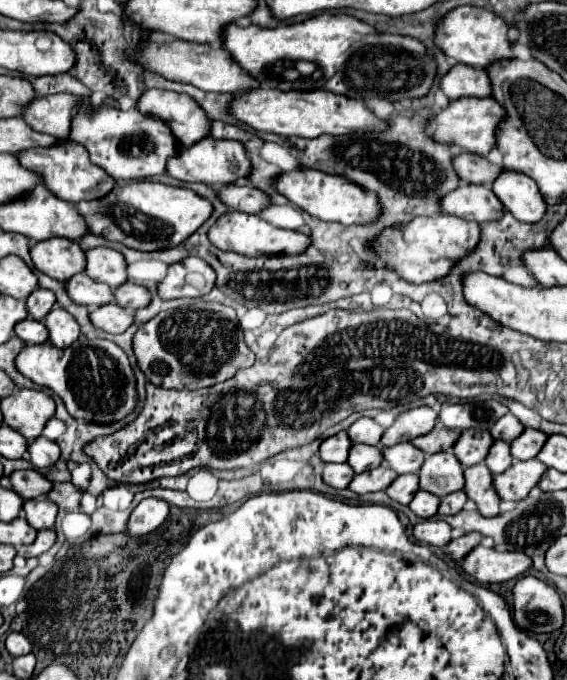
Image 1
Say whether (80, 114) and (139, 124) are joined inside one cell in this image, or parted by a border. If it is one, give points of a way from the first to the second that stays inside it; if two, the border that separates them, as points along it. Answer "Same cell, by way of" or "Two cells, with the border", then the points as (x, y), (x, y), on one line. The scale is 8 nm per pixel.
Same cell, by way of (86, 126)

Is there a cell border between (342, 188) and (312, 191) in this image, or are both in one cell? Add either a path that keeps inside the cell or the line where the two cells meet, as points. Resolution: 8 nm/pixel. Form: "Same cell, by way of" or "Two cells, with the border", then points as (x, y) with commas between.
Same cell, by way of (316, 192)

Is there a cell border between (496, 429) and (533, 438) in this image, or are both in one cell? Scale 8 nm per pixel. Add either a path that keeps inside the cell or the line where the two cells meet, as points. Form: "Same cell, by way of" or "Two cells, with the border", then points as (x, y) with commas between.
Two cells, with the border (510, 442), (513, 439), (516, 439), (516, 436), (521, 435), (521, 433), (526, 428)

